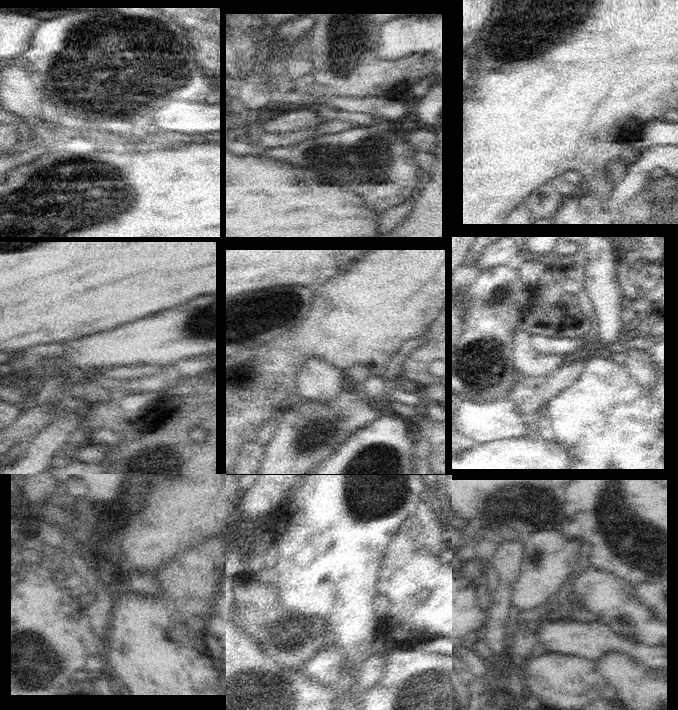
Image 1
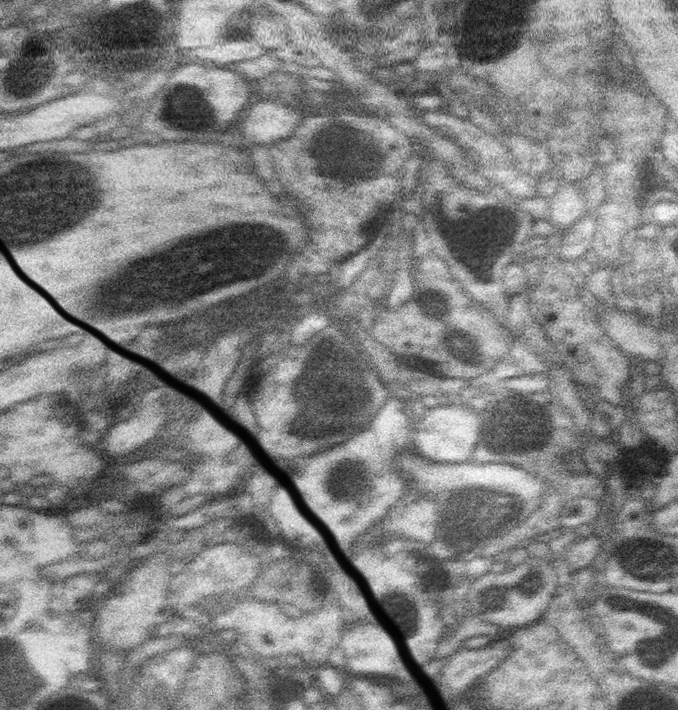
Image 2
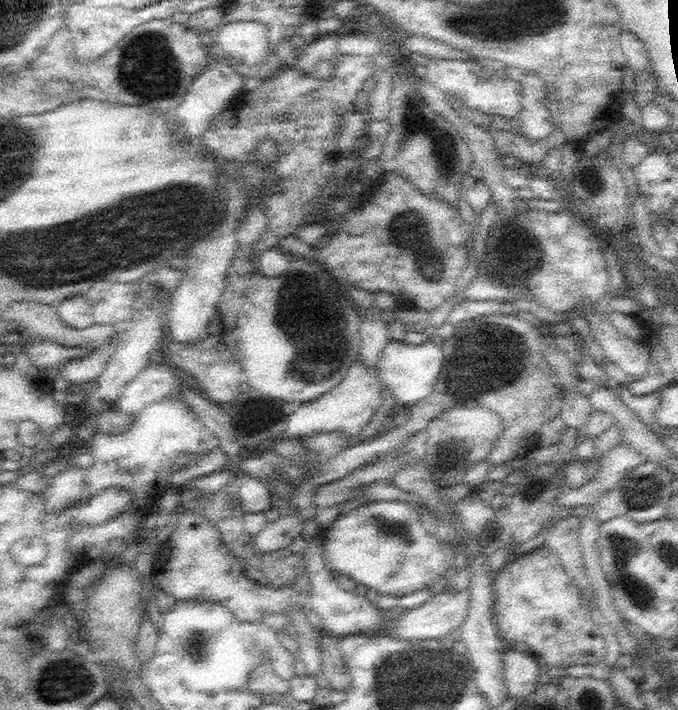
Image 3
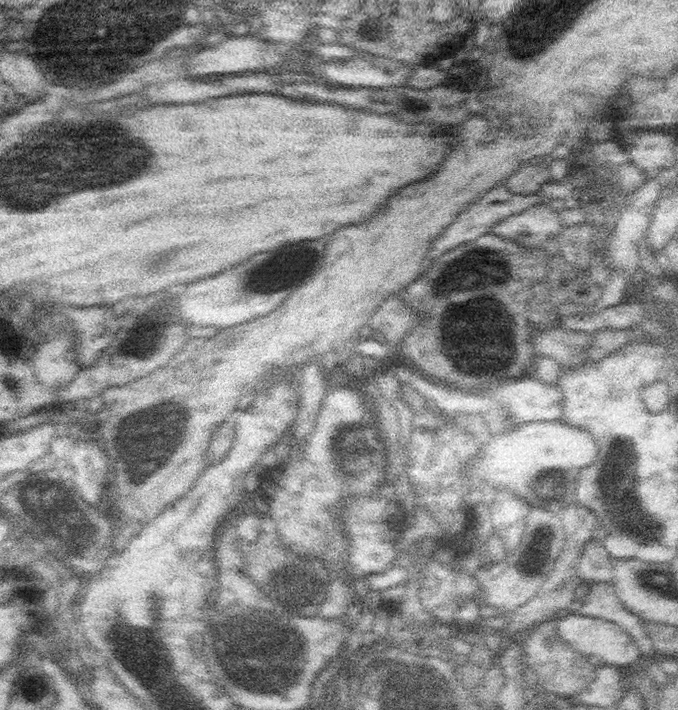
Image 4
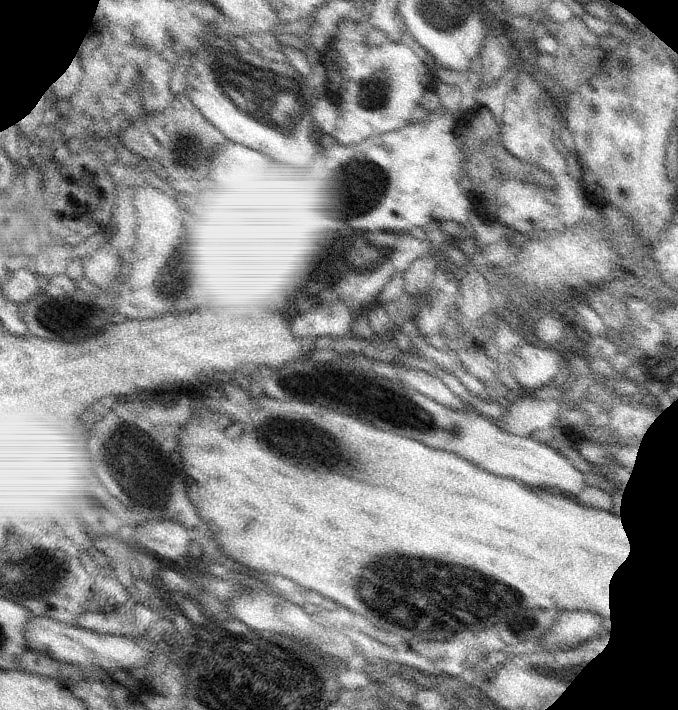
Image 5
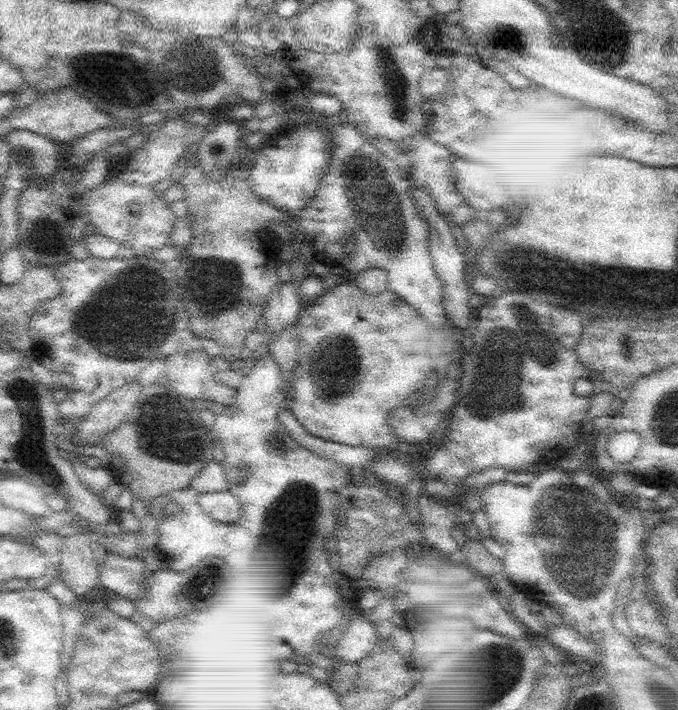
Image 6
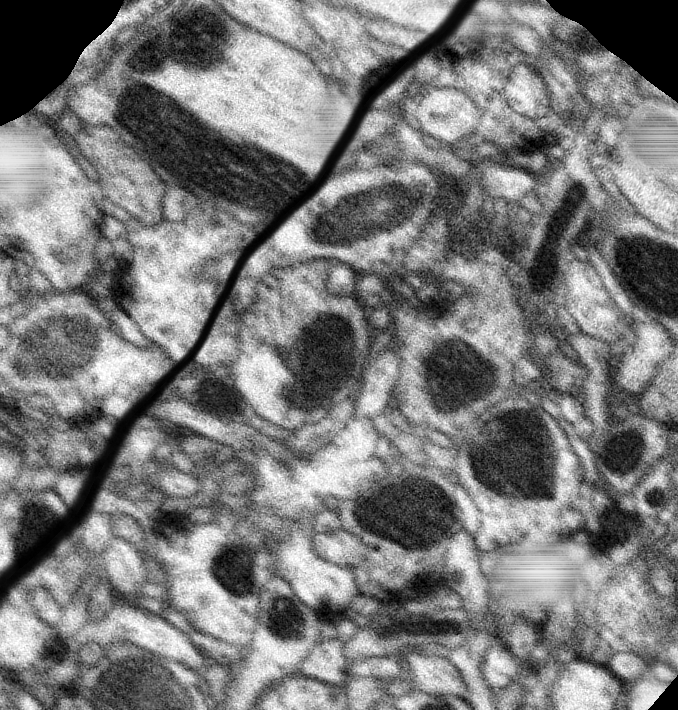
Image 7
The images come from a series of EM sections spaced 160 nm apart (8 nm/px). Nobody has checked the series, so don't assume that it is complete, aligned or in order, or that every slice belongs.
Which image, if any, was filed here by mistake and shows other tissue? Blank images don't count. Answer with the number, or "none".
none

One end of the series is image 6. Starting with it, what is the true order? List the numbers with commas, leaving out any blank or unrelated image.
6, 7, 3, 2, 5, 1, 4

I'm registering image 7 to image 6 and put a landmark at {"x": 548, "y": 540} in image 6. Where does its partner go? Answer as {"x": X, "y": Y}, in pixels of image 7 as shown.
{"x": 68, "y": 372}

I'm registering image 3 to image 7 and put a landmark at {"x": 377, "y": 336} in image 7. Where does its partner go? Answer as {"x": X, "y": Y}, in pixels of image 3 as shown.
{"x": 338, "y": 260}

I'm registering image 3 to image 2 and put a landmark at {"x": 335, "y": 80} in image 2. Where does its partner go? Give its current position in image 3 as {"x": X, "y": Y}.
{"x": 286, "y": 22}

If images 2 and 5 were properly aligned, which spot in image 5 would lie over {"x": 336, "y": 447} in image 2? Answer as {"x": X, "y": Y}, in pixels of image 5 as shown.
{"x": 347, "y": 220}

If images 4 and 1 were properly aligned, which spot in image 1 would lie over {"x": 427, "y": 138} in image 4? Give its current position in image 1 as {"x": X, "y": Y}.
{"x": 406, "y": 181}

